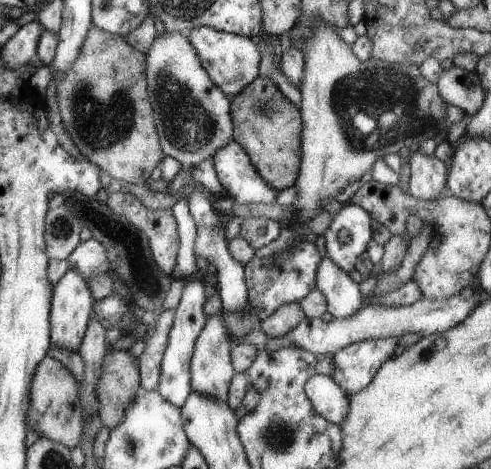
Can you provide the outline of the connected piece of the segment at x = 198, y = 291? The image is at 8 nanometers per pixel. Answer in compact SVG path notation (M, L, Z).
M202 276L184 283L178 305L174 308L174 318L168 331L166 348L160 363L160 376L157 391L175 407L180 407L190 395L191 391L191 359L194 352L196 337L204 329L206 315L203 314L205 303L205 291L203 290Z

